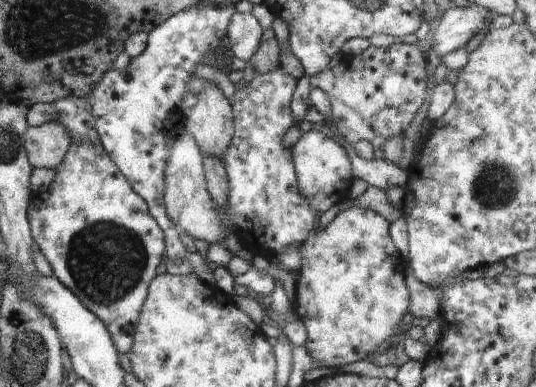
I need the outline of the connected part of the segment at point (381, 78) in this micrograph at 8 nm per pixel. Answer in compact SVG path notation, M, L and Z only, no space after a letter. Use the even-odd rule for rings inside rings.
M395 43L388 47L376 47L370 45L361 54L351 58L351 62L339 62L330 70L322 70L317 76L310 76L309 82L312 88L319 88L329 96L332 112L331 120L335 125L338 135L355 146L361 140L367 140L373 148L382 149L391 137L397 136L397 132L403 132L405 126L413 120L417 110L421 108L425 100L425 64L421 58L421 52L417 45L407 43Z

